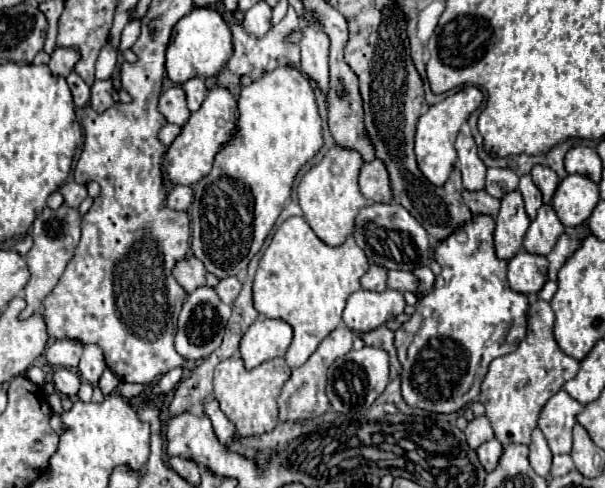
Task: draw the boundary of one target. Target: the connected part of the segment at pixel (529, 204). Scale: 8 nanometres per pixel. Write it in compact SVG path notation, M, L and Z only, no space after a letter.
M527 174L527 176L521 176L519 192L521 192L523 200L525 200L525 212L527 212L527 216L529 216L531 220L535 220L535 214L537 214L537 210L539 210L539 206L541 206L543 202L541 202L541 192L539 192L539 188L533 184L533 180L531 180L529 174Z

